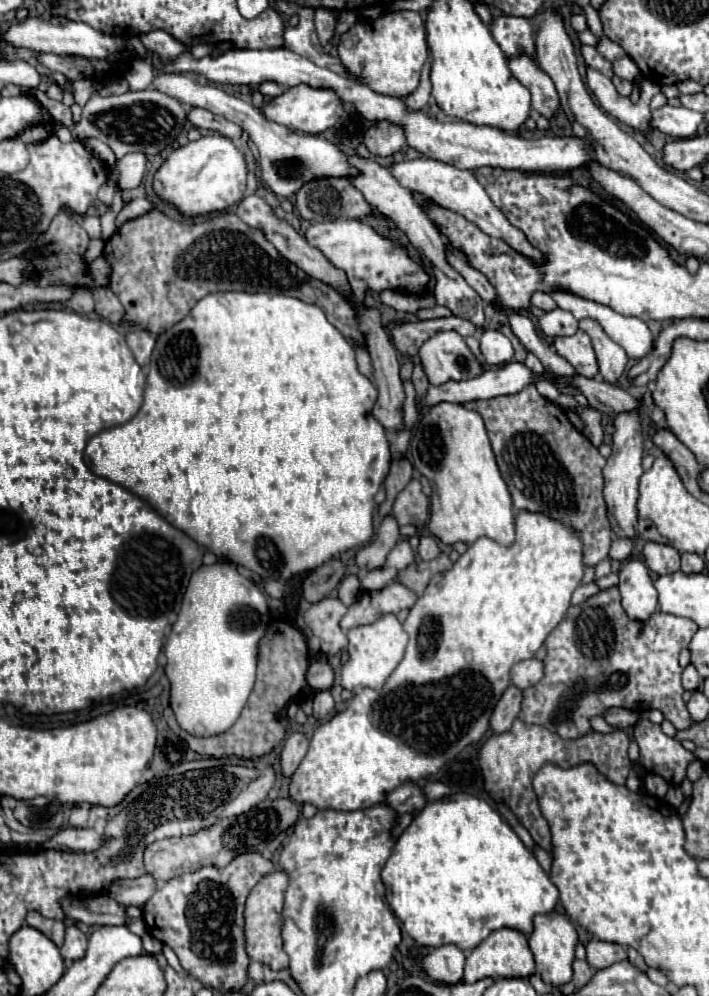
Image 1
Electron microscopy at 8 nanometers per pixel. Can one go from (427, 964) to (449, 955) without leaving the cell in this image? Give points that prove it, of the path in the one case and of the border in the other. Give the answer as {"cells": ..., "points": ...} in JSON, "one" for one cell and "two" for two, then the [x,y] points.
{"cells":"one","points":[[445,951]]}

